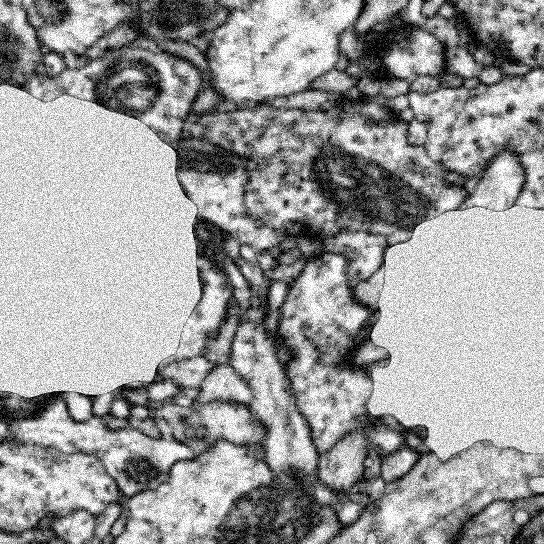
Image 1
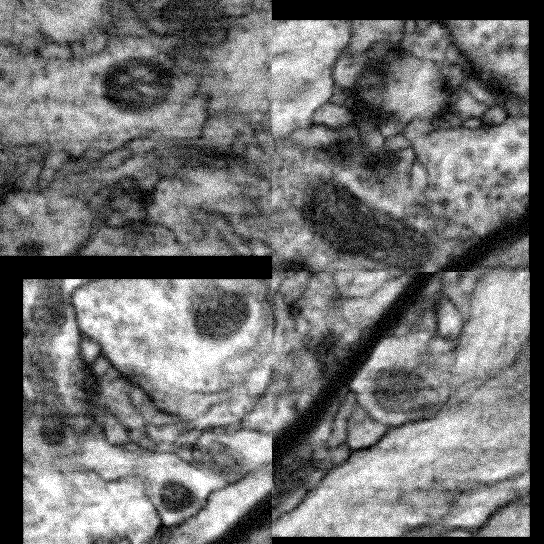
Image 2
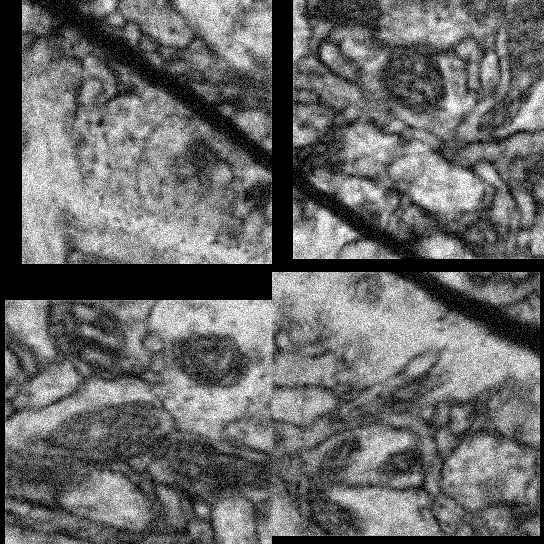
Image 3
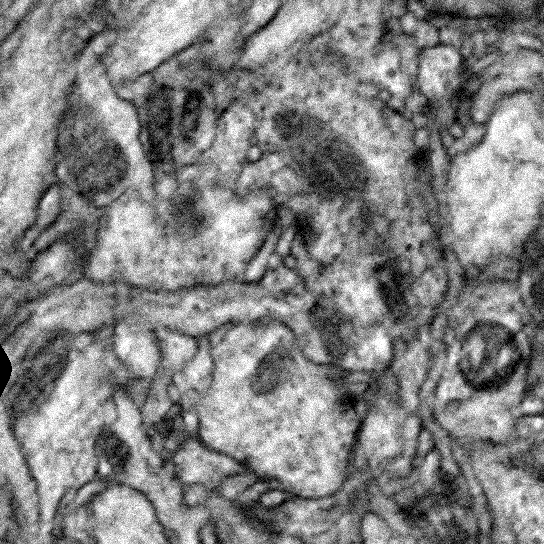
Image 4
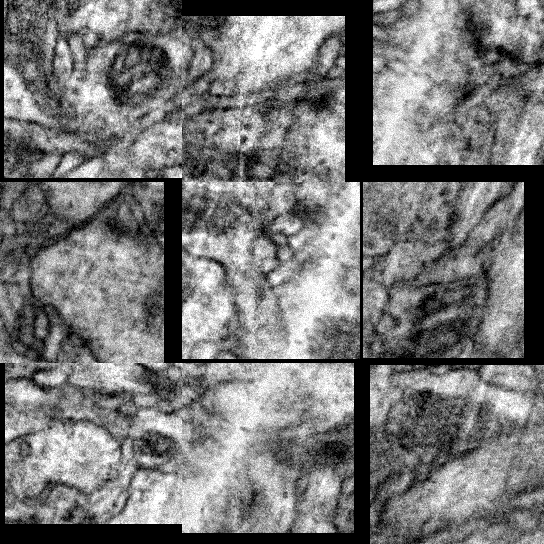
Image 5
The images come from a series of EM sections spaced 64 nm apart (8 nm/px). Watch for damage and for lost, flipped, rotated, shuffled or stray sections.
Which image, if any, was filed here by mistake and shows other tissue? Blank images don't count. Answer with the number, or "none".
none

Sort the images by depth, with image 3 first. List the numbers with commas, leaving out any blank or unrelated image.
3, 5, 4, 1, 2

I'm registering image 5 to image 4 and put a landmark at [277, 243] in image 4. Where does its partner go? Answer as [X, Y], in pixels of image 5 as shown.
[302, 246]

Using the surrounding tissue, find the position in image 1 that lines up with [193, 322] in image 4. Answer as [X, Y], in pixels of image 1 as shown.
[245, 362]

